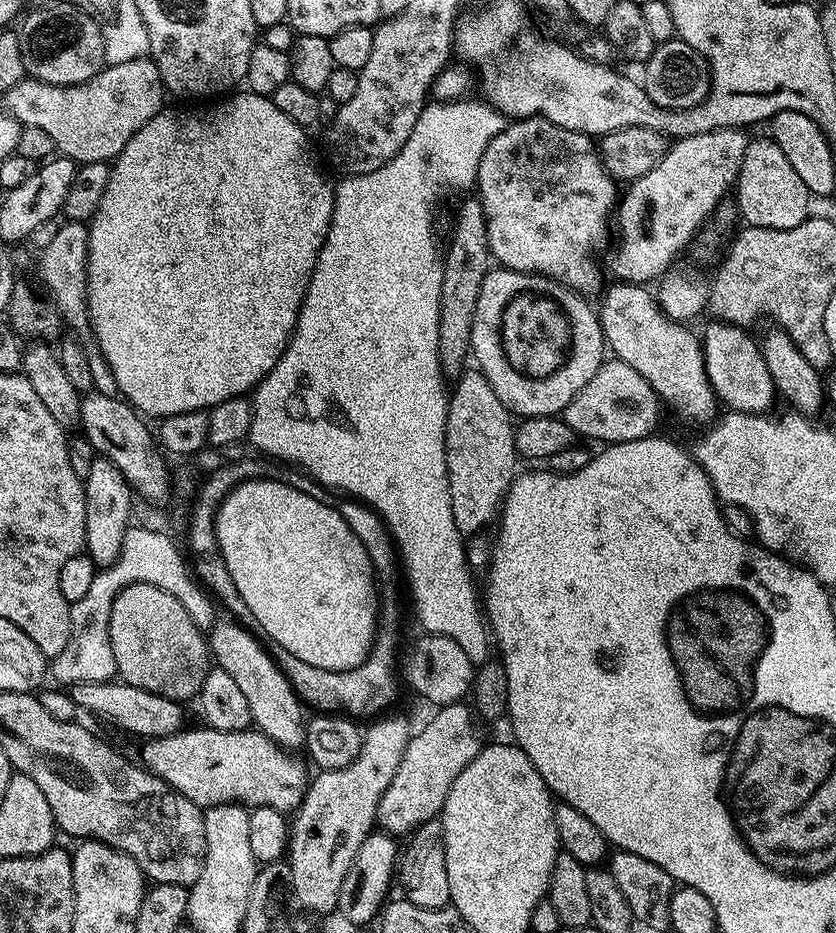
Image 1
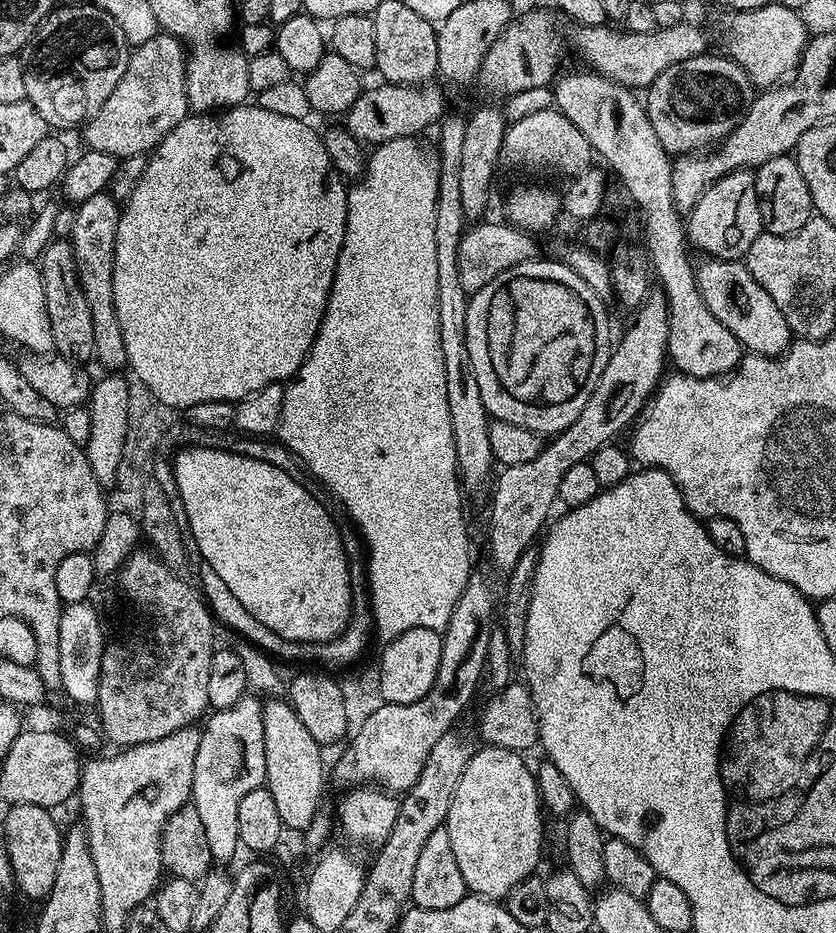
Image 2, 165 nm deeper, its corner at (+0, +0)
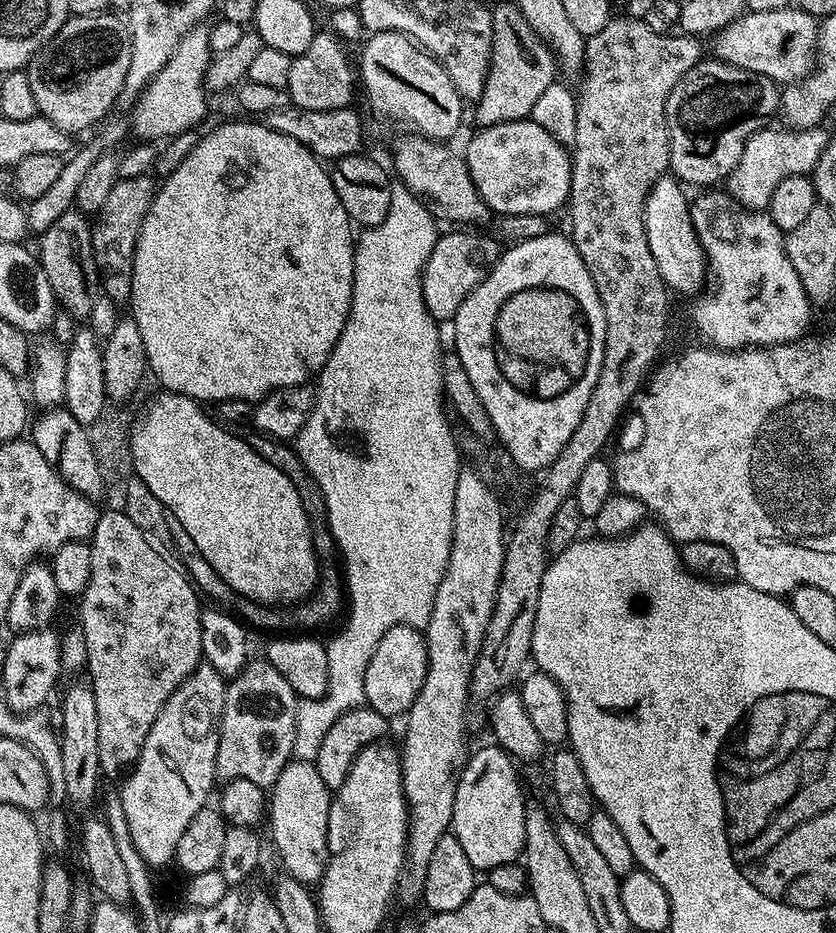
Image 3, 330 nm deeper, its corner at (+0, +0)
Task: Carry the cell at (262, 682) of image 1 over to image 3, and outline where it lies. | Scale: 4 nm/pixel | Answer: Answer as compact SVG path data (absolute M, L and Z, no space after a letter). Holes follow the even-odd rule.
M289 760L271 786L266 816L269 821L272 819L272 840L284 863L283 871L300 884L319 885L328 867L328 815L332 812L332 800L334 804L333 793L311 760Z

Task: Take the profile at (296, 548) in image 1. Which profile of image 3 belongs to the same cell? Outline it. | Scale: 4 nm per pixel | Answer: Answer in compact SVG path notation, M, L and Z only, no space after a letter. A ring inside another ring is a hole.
M164 390L153 395L147 402L149 402L148 409L140 417L136 416L134 423L131 425L134 470L137 477L150 488L151 494L154 494L162 506L170 512L181 533L192 539L192 544L200 551L201 558L220 575L220 580L226 587L233 588L237 592L237 597L245 600L255 600L258 604L273 606L287 606L307 600L313 592L317 591L320 578L320 562L312 545L310 522L306 518L302 498L298 498L298 490L294 490L294 482L290 482L290 478L286 478L286 474L282 474L282 470L278 470L278 466L270 466L270 462L266 462L266 458L262 458L262 454L258 454L248 445L247 439L235 437L234 434L230 434L222 428L211 415L208 417L200 409L203 407L190 397L179 392Z

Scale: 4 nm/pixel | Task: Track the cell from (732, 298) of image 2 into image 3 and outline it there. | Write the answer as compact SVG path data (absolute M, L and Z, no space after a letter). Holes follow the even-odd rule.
M671 174L660 176L654 182L644 203L646 242L650 242L650 254L654 254L658 274L662 274L669 289L673 293L692 292L691 294L696 294L705 287L703 284L704 276L706 280L706 261L704 247L700 244L692 225L690 196L687 196L683 190L685 191L681 181Z

